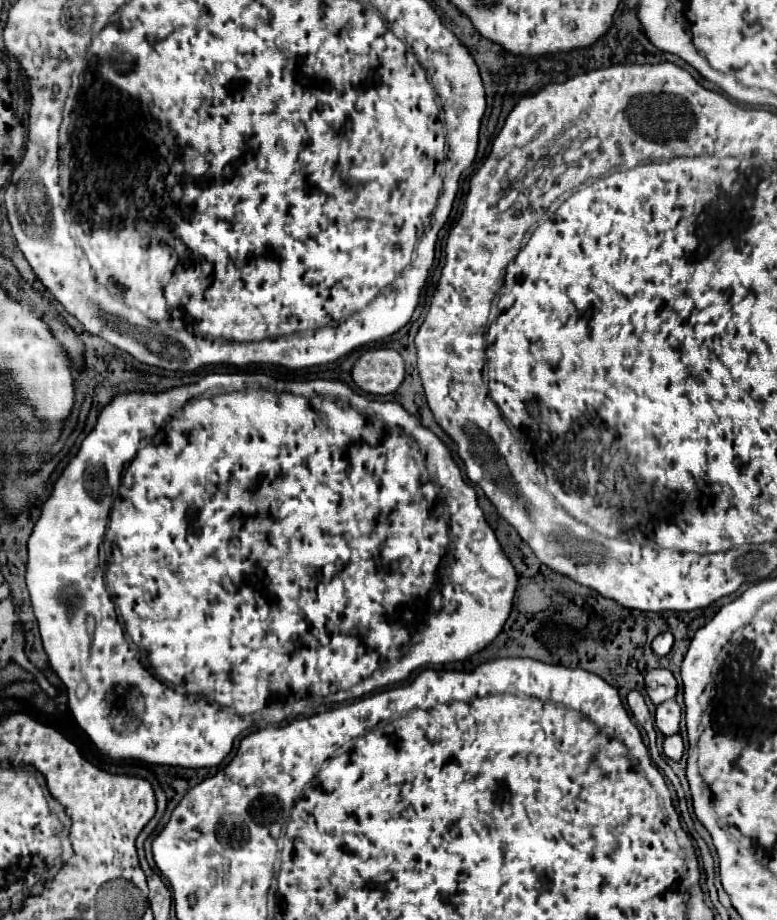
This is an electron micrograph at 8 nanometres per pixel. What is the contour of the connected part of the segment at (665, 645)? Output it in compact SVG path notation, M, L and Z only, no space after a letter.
M660 633L660 635L654 639L652 649L654 649L656 655L666 655L666 653L672 649L672 645L674 645L672 633Z

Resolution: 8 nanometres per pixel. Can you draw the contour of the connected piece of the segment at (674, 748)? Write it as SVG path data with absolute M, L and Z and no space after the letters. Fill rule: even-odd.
M680 733L668 735L668 737L664 739L664 753L666 753L670 759L678 761L678 759L682 757L682 751L684 751L684 745L682 745L682 735L680 735Z

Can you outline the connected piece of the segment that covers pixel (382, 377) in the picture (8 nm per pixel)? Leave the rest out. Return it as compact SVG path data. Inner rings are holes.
M392 349L366 351L352 367L352 381L362 393L394 393L404 379L404 361Z

